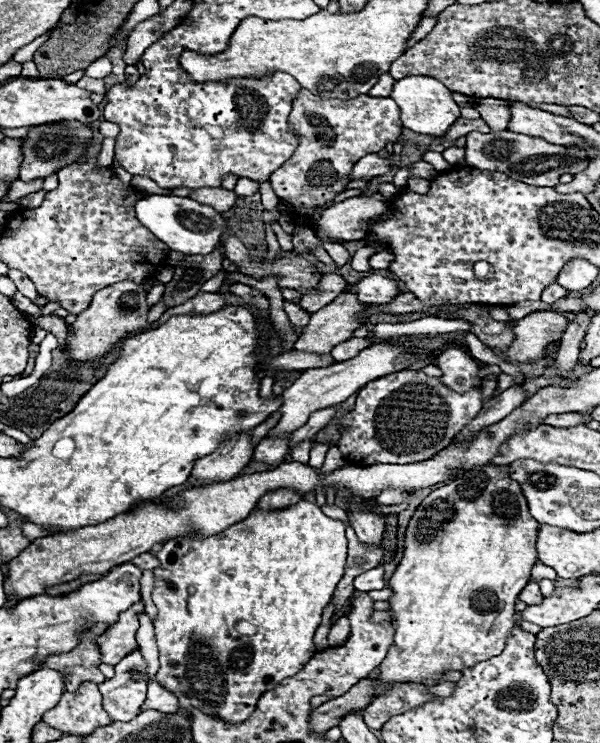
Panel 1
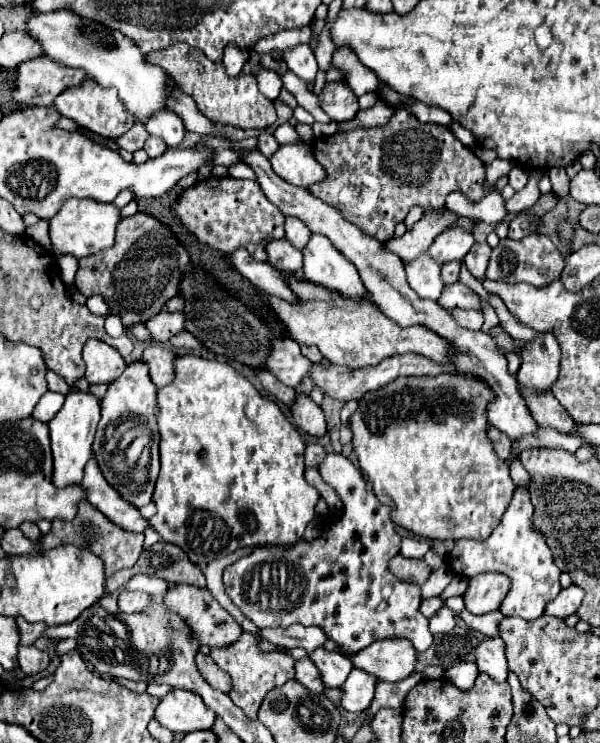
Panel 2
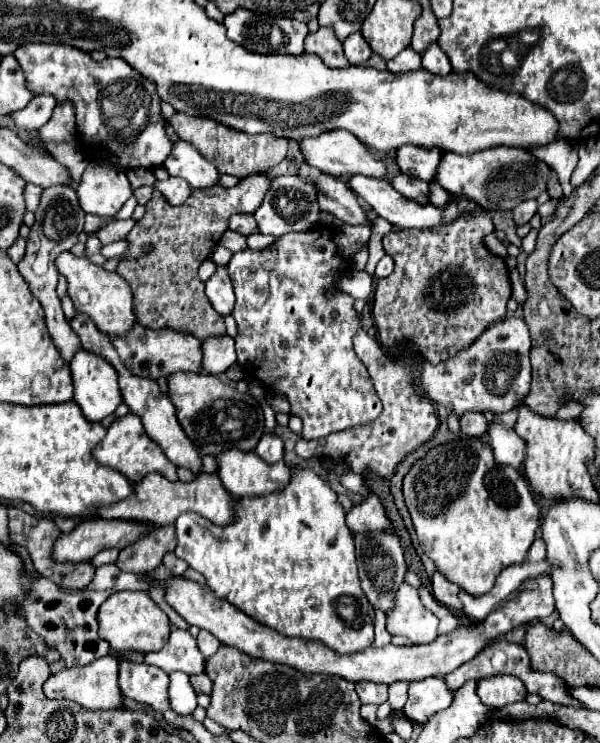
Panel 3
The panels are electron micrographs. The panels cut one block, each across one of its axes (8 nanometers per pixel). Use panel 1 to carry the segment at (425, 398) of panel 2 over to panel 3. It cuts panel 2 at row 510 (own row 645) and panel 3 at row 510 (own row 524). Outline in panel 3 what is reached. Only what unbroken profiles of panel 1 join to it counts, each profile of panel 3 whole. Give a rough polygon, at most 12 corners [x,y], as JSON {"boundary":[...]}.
{"boundary":[[484,438],[402,480],[418,542],[472,596],[526,560],[540,506]]}

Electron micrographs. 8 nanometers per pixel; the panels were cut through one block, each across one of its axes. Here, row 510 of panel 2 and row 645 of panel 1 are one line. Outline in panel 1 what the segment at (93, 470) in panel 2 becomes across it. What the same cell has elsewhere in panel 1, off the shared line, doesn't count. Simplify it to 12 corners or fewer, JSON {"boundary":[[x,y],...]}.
{"boundary":[[144,602],[130,606],[98,638],[102,662],[116,664],[138,650]]}

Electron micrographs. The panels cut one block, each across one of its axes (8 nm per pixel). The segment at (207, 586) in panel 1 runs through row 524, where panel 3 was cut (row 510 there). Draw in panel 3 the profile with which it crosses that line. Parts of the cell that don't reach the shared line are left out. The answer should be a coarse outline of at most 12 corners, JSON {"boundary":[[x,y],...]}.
{"boundary":[[290,466],[174,522],[216,596],[338,654],[374,644],[336,492]]}

